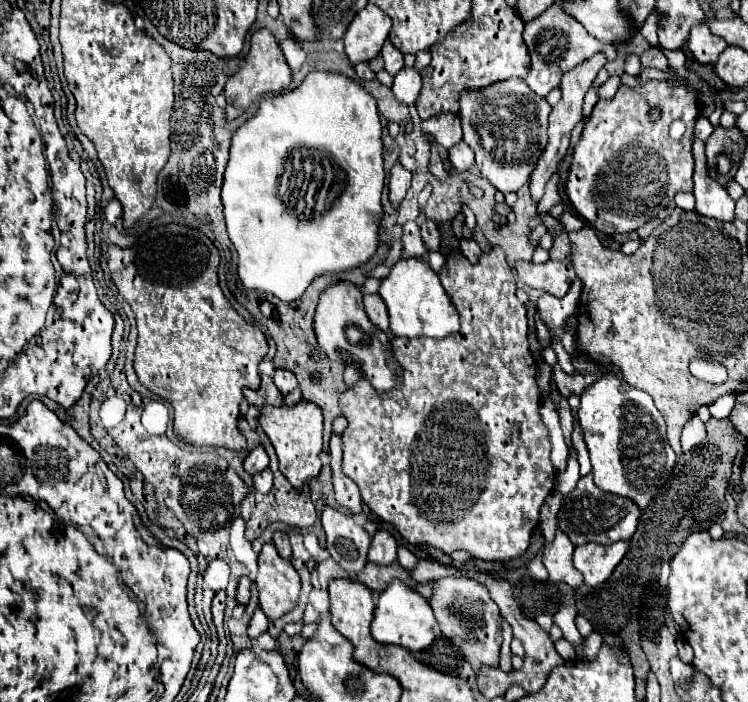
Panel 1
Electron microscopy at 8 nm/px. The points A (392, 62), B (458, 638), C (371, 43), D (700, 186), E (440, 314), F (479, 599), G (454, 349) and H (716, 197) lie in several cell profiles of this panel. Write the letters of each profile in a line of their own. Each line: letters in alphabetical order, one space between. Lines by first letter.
A
B F
C
D H
E
G

